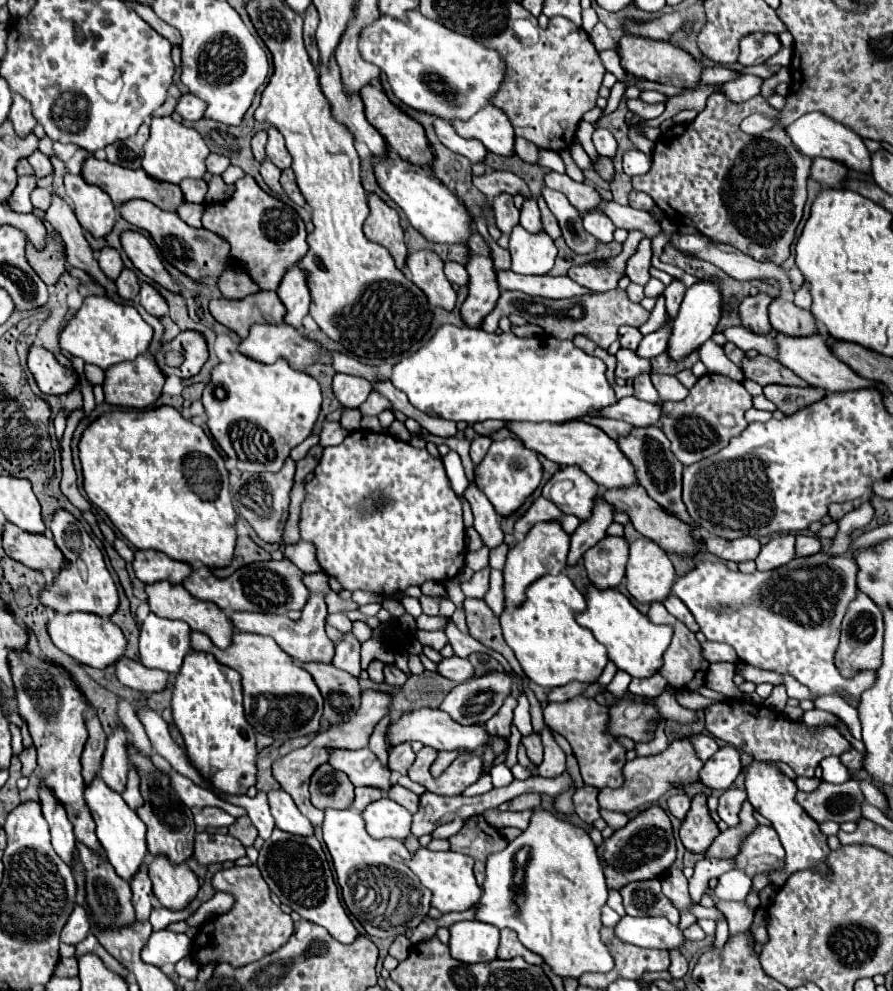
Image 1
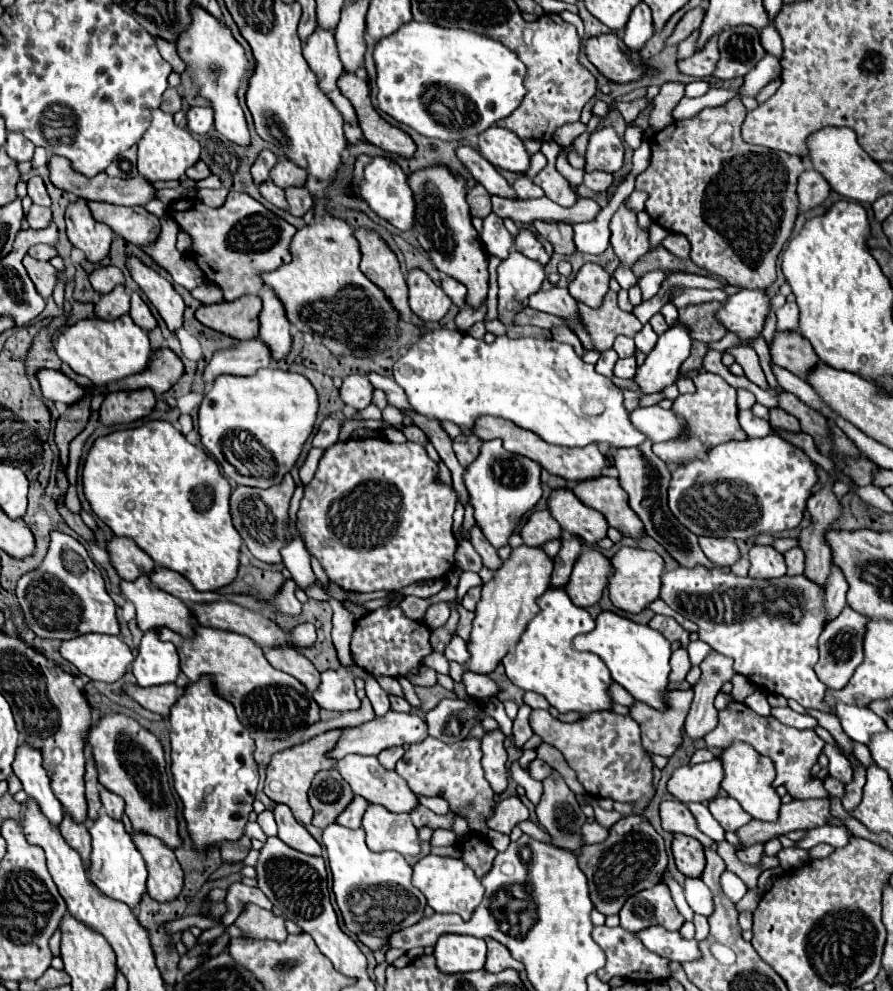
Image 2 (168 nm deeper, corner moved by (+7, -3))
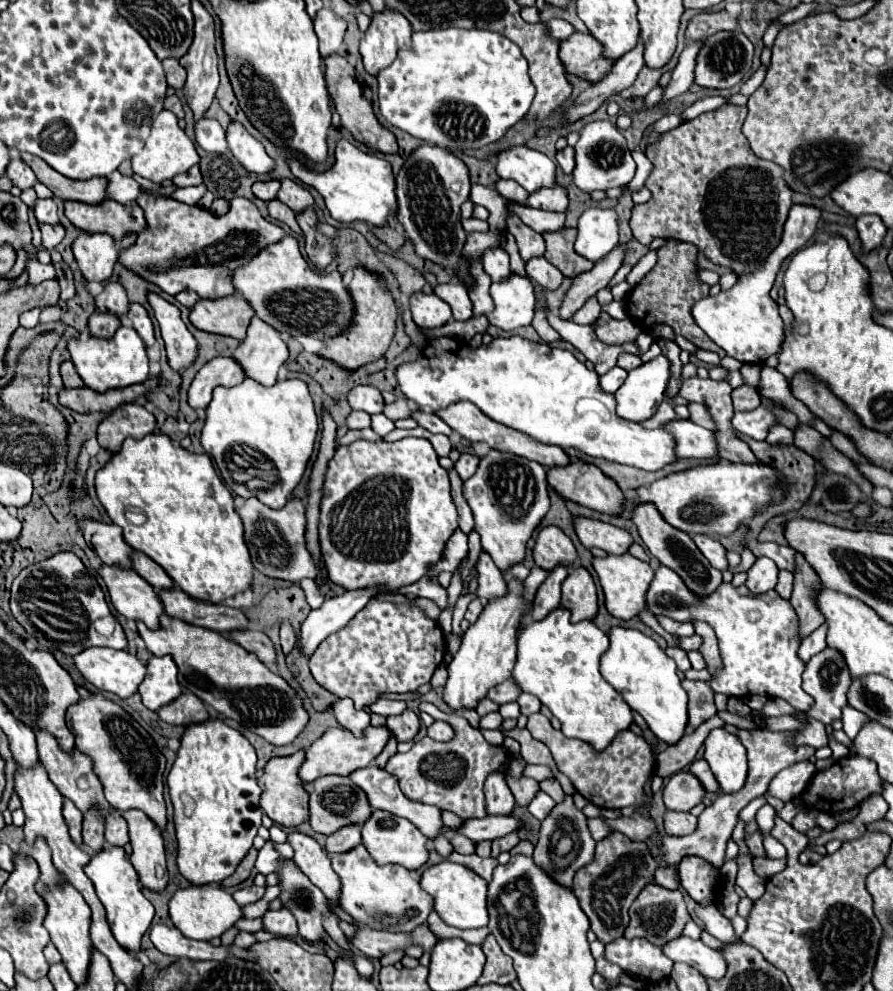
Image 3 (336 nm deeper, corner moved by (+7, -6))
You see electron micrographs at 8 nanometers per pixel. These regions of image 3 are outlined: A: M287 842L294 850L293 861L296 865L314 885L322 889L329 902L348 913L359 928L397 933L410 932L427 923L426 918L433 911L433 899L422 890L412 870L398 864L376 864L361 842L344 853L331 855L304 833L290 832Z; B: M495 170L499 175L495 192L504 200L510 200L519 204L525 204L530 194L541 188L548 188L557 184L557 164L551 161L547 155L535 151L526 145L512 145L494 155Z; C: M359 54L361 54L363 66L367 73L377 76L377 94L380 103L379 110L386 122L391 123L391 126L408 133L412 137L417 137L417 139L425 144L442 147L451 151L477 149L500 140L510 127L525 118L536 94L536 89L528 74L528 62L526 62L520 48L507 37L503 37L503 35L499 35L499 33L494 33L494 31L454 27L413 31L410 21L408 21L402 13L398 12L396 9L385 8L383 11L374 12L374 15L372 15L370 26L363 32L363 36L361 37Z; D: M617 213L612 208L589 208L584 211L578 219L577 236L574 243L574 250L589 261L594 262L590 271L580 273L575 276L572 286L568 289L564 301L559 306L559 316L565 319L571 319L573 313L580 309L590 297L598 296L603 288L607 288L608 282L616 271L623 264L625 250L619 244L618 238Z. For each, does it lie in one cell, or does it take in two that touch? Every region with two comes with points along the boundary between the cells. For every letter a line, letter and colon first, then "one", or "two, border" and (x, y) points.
A: two, border (330, 855), (328, 858), (331, 868), (340, 883), (337, 897), (338, 904)
B: two, border (499, 178), (515, 180), (530, 193)
C: two, border (413, 31), (398, 48), (393, 60), (381, 68), (377, 75)
D: two, border (618, 245), (606, 254), (594, 264)

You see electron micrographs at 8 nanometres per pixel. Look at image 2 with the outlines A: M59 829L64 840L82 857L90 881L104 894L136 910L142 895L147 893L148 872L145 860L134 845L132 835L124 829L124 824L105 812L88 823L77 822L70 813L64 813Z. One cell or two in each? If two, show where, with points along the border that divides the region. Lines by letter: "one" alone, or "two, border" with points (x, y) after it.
A: two, border (88, 823), (91, 846), (88, 867)

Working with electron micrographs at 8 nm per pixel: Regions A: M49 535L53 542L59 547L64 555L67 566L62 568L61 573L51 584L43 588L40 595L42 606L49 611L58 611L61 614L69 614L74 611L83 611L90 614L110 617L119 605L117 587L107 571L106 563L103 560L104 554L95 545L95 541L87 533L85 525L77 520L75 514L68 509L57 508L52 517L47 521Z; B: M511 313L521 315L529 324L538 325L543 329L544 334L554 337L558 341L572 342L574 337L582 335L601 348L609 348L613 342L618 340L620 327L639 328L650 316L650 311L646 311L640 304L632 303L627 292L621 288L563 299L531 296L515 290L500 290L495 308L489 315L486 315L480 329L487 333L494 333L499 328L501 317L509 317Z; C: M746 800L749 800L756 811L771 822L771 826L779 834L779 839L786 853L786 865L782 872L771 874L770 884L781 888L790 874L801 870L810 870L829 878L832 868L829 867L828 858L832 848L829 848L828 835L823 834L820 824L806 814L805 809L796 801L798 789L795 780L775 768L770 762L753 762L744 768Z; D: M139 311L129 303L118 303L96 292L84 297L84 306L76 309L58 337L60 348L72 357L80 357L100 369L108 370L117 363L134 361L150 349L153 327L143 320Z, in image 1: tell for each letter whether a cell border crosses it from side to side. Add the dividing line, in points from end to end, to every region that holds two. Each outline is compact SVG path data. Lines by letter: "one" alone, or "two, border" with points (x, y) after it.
A: one
B: one
C: one
D: one

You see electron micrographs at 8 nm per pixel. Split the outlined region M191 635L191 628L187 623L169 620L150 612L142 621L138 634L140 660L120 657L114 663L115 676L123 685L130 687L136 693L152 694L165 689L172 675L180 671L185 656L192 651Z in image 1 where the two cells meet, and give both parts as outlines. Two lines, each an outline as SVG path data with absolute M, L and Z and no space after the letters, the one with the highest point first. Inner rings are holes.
M150 612L142 621L140 634L138 634L140 663L154 670L166 671L171 675L177 674L182 667L185 656L192 651L191 635L191 628L187 623L169 620Z
M122 656L114 663L115 676L136 693L152 694L166 688L172 675L166 671L145 667L140 660Z

